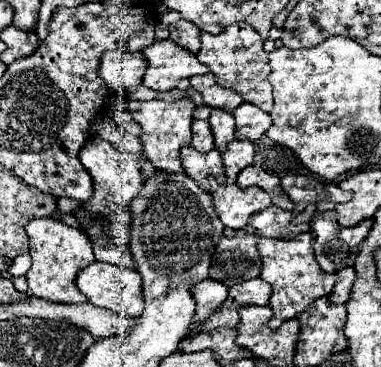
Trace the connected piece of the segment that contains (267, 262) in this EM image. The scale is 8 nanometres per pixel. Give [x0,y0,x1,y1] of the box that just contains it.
[258,232,336,328]

